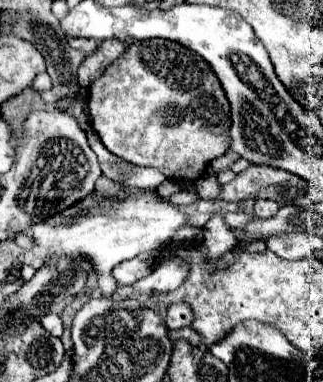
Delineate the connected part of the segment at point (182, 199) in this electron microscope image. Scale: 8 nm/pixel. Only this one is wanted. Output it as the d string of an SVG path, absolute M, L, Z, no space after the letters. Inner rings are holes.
M179 191L179 193L175 193L175 195L169 197L169 201L171 201L173 205L177 205L177 207L187 207L187 205L195 203L197 199L199 199L199 197L197 197L195 193L191 193L191 191Z

